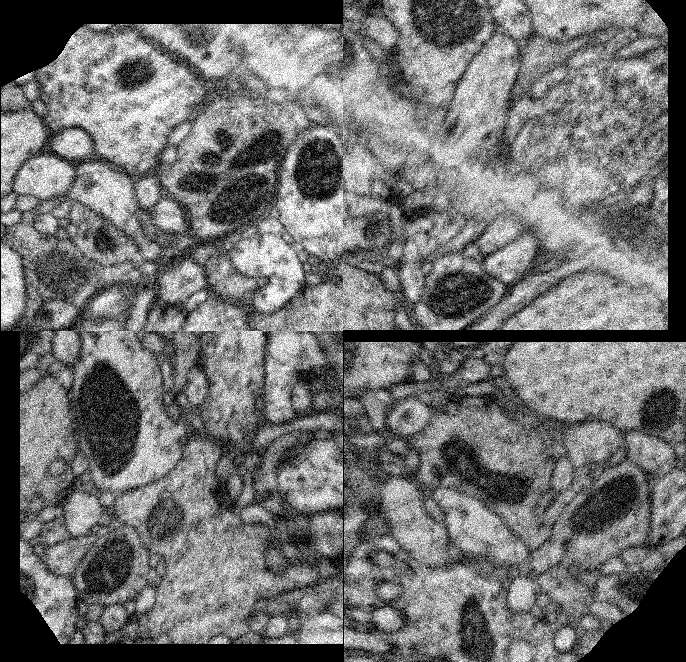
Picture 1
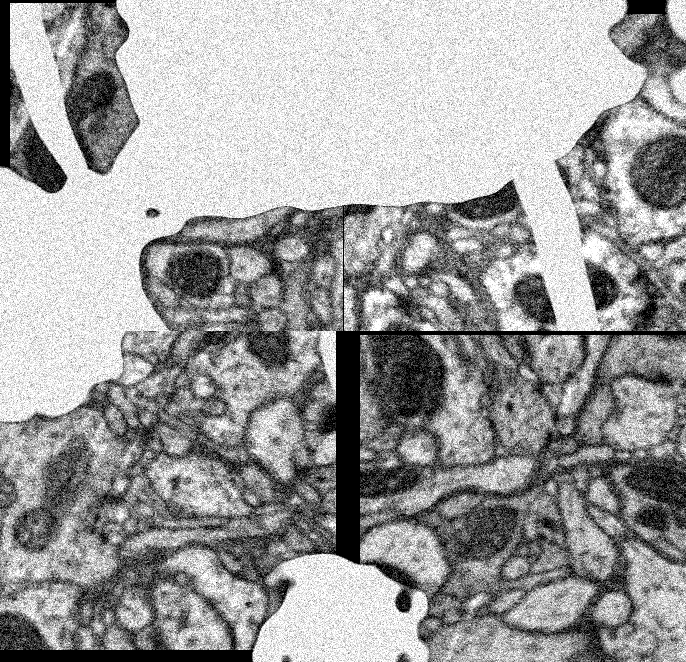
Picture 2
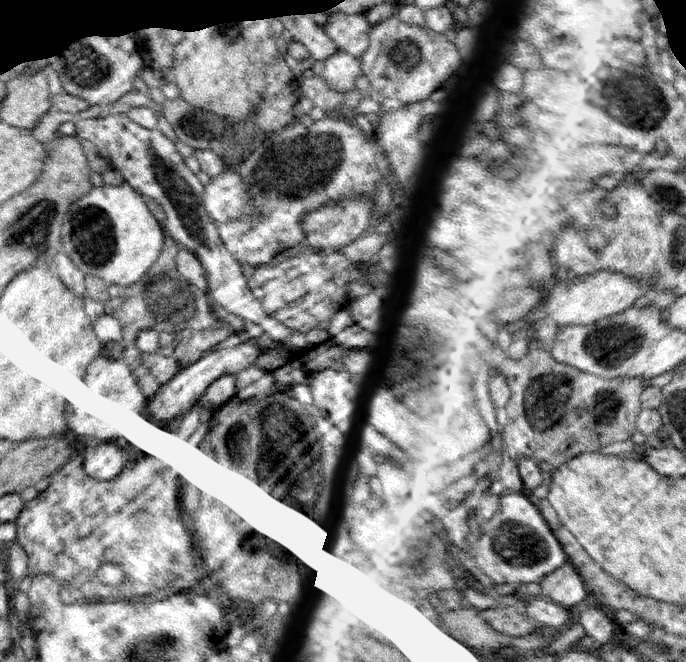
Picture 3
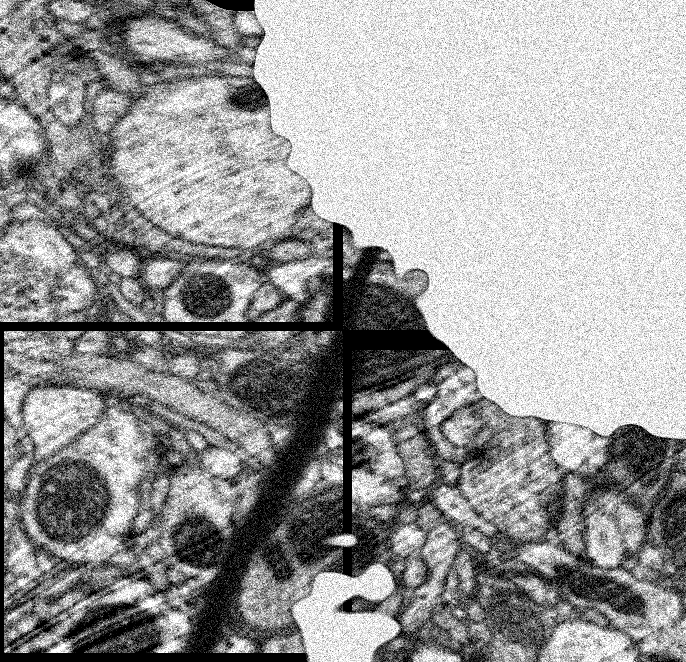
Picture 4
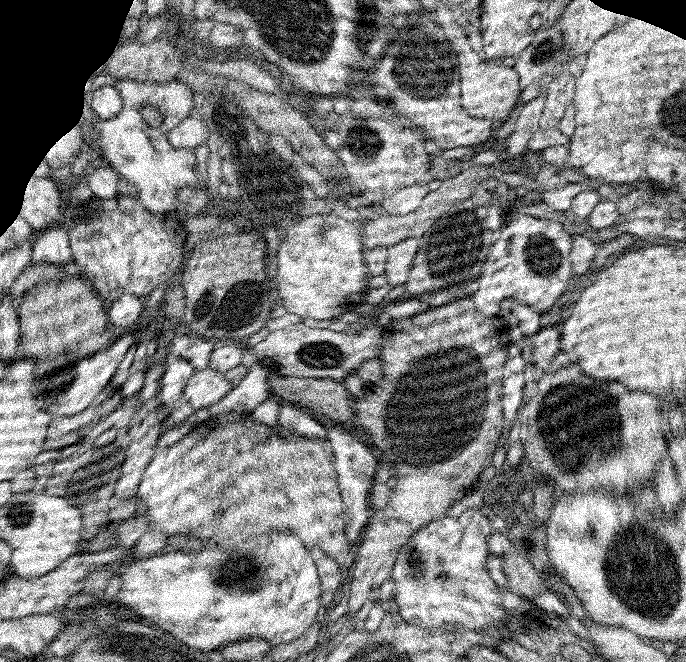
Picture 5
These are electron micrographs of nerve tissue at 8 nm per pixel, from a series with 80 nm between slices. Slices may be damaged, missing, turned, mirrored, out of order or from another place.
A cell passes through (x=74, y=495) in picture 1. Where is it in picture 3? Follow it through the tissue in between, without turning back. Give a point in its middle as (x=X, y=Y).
(x=341, y=71)

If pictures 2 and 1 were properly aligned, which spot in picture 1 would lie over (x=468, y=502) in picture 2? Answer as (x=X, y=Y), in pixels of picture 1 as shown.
(x=65, y=311)

